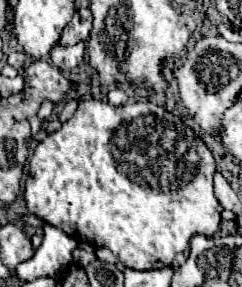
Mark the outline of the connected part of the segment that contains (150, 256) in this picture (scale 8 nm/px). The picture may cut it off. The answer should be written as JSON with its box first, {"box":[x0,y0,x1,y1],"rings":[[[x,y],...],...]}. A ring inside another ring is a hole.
{"box":[25,100,221,270],"rings":[[[81,100],[75,114],[67,122],[63,122],[63,126],[57,132],[47,134],[37,144],[37,148],[29,160],[29,176],[25,180],[25,202],[27,202],[29,214],[37,216],[45,224],[51,224],[51,226],[63,230],[73,240],[87,242],[93,248],[101,248],[101,246],[109,248],[111,252],[119,254],[119,260],[127,268],[153,270],[153,268],[169,266],[173,262],[175,254],[187,252],[191,236],[203,234],[207,238],[213,238],[219,232],[221,214],[219,214],[219,202],[213,194],[213,172],[215,172],[215,160],[213,160],[213,154],[209,152],[209,148],[205,146],[205,142],[187,124],[183,124],[181,118],[173,116],[163,106],[157,106],[153,102],[135,102],[135,104],[113,106],[103,100]]]}

